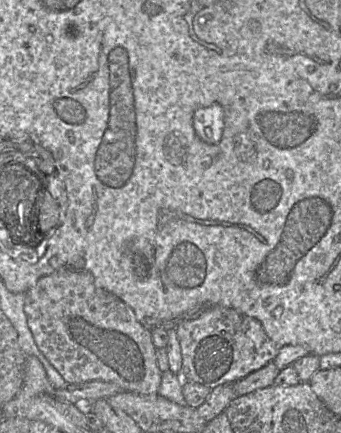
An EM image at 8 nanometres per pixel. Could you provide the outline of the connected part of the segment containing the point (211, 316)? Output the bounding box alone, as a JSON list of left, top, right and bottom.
[176,306,280,390]

